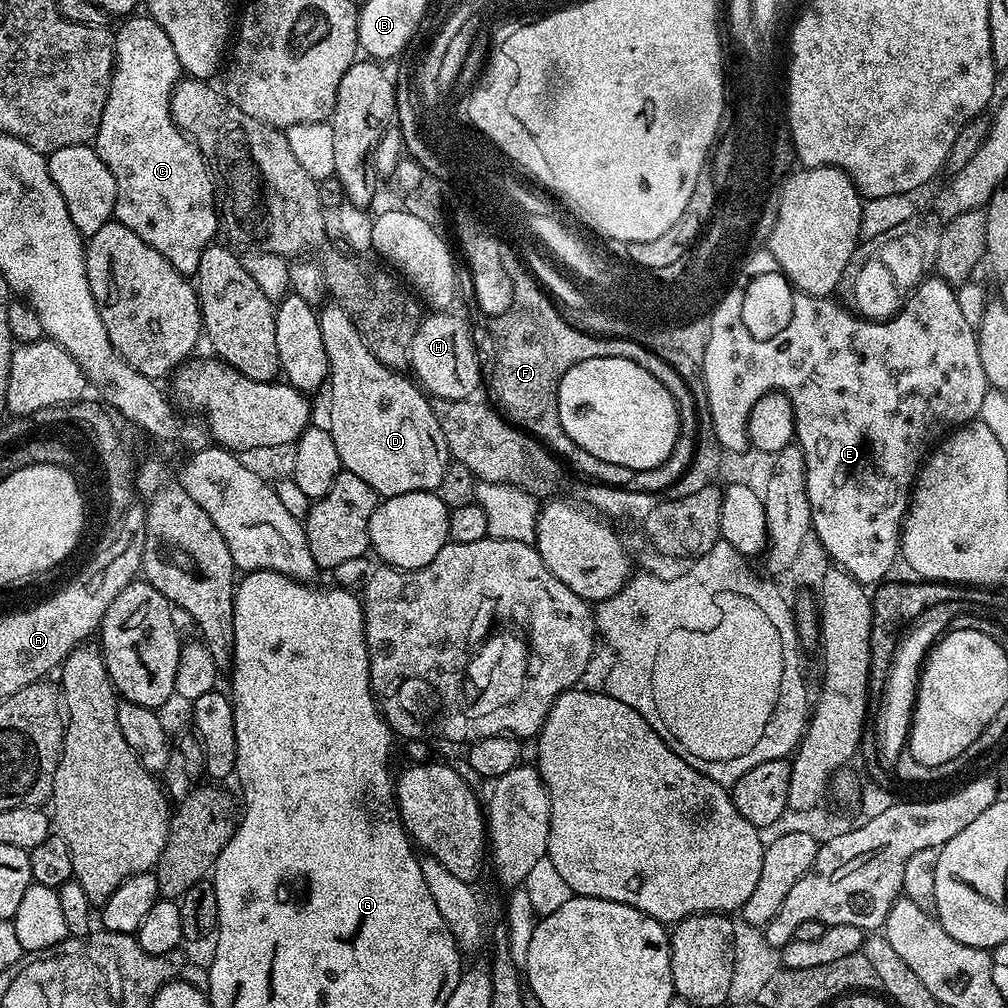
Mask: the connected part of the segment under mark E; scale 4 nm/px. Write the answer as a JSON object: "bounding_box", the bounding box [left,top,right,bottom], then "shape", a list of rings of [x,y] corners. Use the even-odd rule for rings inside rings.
{"bounding_box":[703,278,990,586],"shape":[[[774,278],[774,282],[776,280],[778,280],[778,286],[770,286],[770,314],[748,314],[748,324],[744,324],[746,322],[744,316],[734,314],[734,312],[740,312],[736,308],[736,304],[740,304],[740,298],[742,298],[736,290],[736,292],[732,292],[731,296],[728,296],[728,300],[724,301],[723,307],[719,310],[719,315],[716,315],[712,341],[709,344],[707,367],[703,370],[709,392],[709,406],[713,412],[714,430],[717,432],[720,447],[723,448],[726,444],[732,444],[733,453],[736,449],[736,440],[740,440],[740,420],[746,420],[744,412],[750,414],[748,404],[752,404],[752,400],[755,402],[758,402],[758,400],[756,396],[724,396],[724,400],[720,400],[720,384],[728,384],[728,380],[732,380],[732,384],[740,384],[740,376],[736,376],[736,372],[748,372],[748,376],[744,376],[744,384],[748,384],[748,388],[752,388],[752,392],[760,392],[764,396],[779,385],[776,383],[779,382],[780,375],[784,372],[784,355],[790,352],[794,358],[790,370],[794,373],[795,378],[791,380],[789,386],[786,386],[786,391],[795,410],[795,439],[806,458],[807,498],[812,508],[812,532],[815,539],[817,536],[820,539],[821,546],[828,551],[828,556],[832,559],[829,561],[833,565],[845,568],[861,584],[872,586],[883,581],[887,577],[884,575],[891,570],[892,563],[898,560],[898,553],[901,551],[902,523],[907,515],[907,507],[910,503],[909,488],[917,475],[918,465],[925,459],[929,449],[941,437],[969,422],[975,421],[980,415],[982,398],[986,398],[990,385],[986,374],[982,370],[982,358],[978,354],[977,329],[970,322],[966,322],[965,316],[962,315],[962,309],[959,308],[958,298],[956,297],[956,288],[939,278],[920,280],[911,293],[913,296],[908,301],[906,299],[903,301],[902,307],[891,319],[873,322],[870,319],[863,319],[859,315],[855,315],[854,319],[848,320],[848,324],[844,324],[844,313],[849,309],[840,304],[836,305],[835,299],[818,296],[798,298],[794,289],[787,289],[787,285],[780,278]],[[732,348],[752,348],[752,352],[732,352]]]}

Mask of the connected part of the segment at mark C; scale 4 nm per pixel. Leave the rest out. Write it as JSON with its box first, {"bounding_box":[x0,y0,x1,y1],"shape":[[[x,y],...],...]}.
{"bounding_box":[94,14,218,274],"shape":[[[133,14],[114,32],[114,63],[94,147],[116,179],[115,219],[154,246],[185,274],[200,271],[200,256],[218,232],[214,180],[200,148],[172,119],[172,94],[182,79],[174,42],[147,14]]]}

